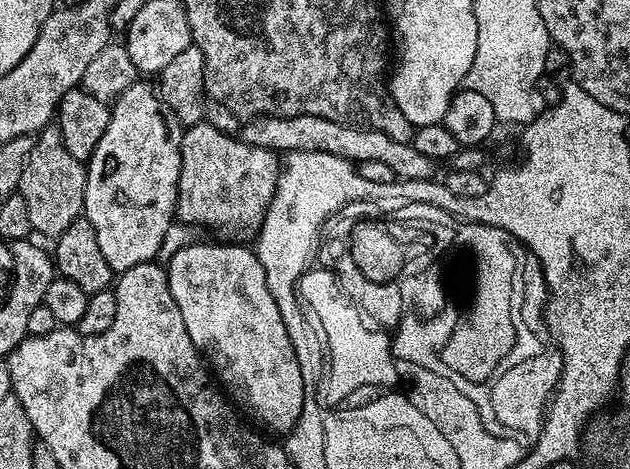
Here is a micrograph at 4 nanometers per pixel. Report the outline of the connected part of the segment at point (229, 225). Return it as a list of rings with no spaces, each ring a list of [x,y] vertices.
[[[206,122],[192,124],[184,131],[181,146],[181,174],[175,203],[178,219],[183,219],[187,224],[196,224],[199,228],[212,228],[213,231],[220,232],[223,235],[220,237],[223,238],[234,238],[239,242],[247,242],[247,239],[250,241],[258,233],[273,202],[280,171],[280,157],[268,148],[249,146],[232,133],[223,132]]]

